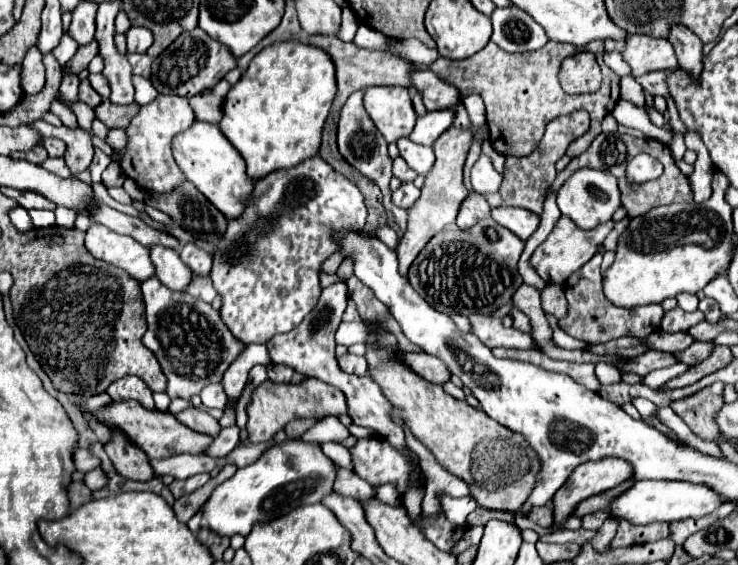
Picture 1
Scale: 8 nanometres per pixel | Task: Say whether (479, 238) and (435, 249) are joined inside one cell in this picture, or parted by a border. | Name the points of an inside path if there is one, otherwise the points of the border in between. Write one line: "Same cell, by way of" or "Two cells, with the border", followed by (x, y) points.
Same cell, by way of (435, 245)

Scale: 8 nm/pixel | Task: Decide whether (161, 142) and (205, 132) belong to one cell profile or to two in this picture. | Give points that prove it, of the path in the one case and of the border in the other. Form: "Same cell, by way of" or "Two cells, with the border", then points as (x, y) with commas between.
Two cells, with the border (186, 180), (185, 174), (175, 163), (175, 159), (173, 159), (171, 143), (175, 135), (181, 134), (189, 127), (192, 127), (196, 120)

